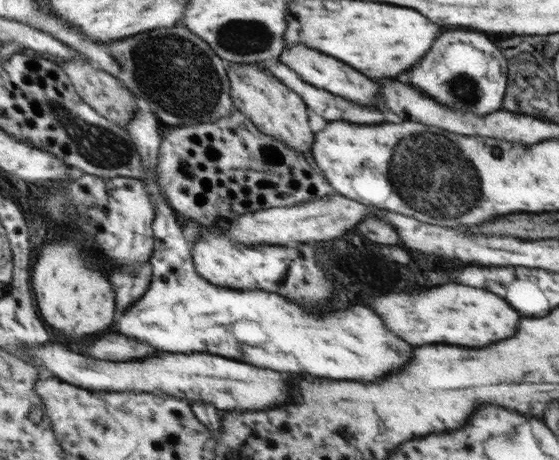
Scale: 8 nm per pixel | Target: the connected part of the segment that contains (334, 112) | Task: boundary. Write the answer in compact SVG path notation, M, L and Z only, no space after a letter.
M279 61L277 64L265 64L265 62L262 62L262 65L266 65L266 68L274 76L280 78L289 88L292 87L296 93L300 93L302 99L318 115L322 115L328 121L350 121L350 123L358 123L358 125L384 123L384 117L382 117L382 113L378 109L360 107L360 105L354 105L354 103L342 99L340 95L334 95L334 93L324 91L324 89L318 89L318 87L302 81L302 77L298 77L298 73L292 67L288 67L286 63Z

